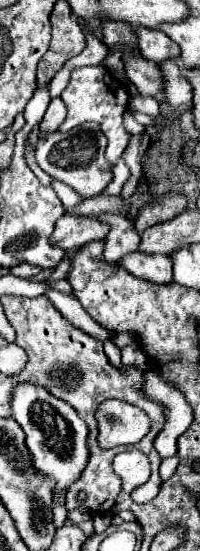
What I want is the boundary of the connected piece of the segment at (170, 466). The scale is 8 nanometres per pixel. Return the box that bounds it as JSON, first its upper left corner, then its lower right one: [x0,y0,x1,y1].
[160,457,178,481]

